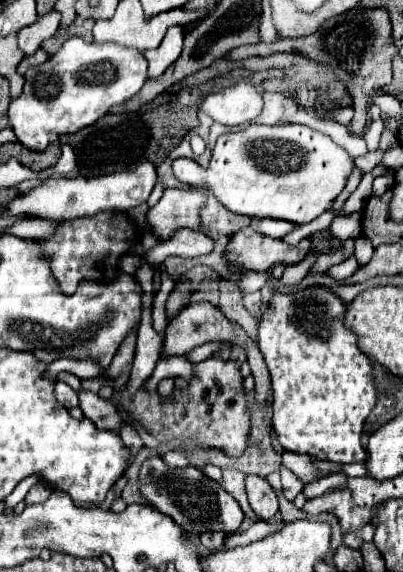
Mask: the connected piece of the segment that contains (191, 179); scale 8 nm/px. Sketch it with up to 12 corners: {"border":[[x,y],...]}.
{"border":[[188,158],[174,160],[172,172],[182,184],[206,188],[206,168]]}

